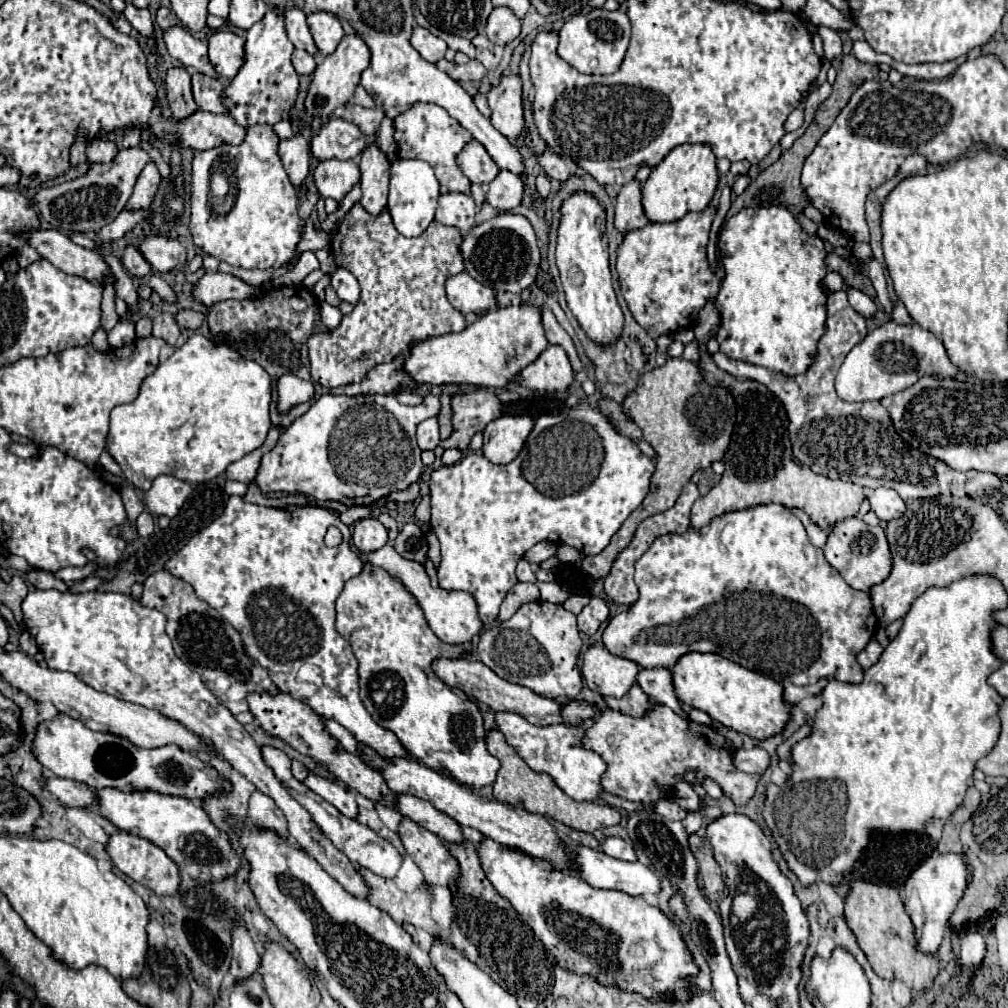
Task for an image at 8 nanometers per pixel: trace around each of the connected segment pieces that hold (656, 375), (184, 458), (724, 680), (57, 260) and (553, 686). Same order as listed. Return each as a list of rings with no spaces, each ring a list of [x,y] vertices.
[[[667,359],[663,367],[643,373],[637,387],[627,393],[623,401],[623,413],[641,431],[643,439],[655,449],[655,473],[651,475],[651,491],[641,507],[627,517],[621,529],[611,537],[611,543],[595,557],[583,557],[581,569],[591,579],[607,577],[615,557],[631,543],[637,525],[657,513],[671,509],[697,469],[709,467],[713,461],[721,461],[731,439],[735,423],[735,403],[725,387],[711,387],[703,381],[699,367],[687,359]]]
[[[195,333],[181,347],[177,347],[173,355],[155,369],[155,373],[143,379],[139,397],[133,403],[119,405],[111,411],[107,451],[123,469],[125,479],[143,491],[147,491],[153,479],[161,473],[169,473],[189,483],[211,481],[221,475],[229,463],[239,461],[247,453],[261,447],[267,431],[271,429],[269,405],[271,377],[257,361],[245,359],[229,345]]]
[[[685,653],[671,669],[675,695],[693,709],[709,713],[725,727],[753,739],[767,739],[779,733],[789,721],[789,707],[783,701],[783,687],[755,671],[749,671],[717,653]]]
[[[35,229],[35,233],[27,233],[27,243],[43,259],[63,269],[65,273],[73,273],[103,285],[107,275],[111,275],[111,269],[105,265],[99,251],[79,247],[67,235],[55,229]]]
[[[531,601],[507,619],[497,621],[479,637],[479,659],[501,679],[533,689],[549,699],[575,699],[583,687],[577,665],[583,641],[579,637],[577,619],[563,605],[547,601]]]

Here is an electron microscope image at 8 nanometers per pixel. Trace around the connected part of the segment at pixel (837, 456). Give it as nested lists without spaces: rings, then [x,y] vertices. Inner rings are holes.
[[[845,291],[831,293],[827,297],[827,331],[817,345],[817,357],[811,369],[803,375],[785,377],[773,373],[765,367],[755,367],[751,363],[733,361],[725,353],[717,351],[713,355],[715,365],[735,377],[745,377],[763,383],[787,411],[787,431],[791,437],[793,457],[807,465],[813,473],[825,475],[829,479],[851,481],[861,487],[877,489],[889,487],[899,493],[903,501],[915,501],[923,497],[953,495],[953,497],[995,497],[1001,495],[1001,479],[993,473],[979,471],[955,471],[943,461],[923,455],[921,451],[909,449],[901,437],[895,433],[893,423],[885,407],[877,401],[867,403],[847,403],[835,393],[835,375],[845,359],[845,355],[867,335],[865,317],[855,313],[847,301]],[[837,365],[837,369],[833,369]]]

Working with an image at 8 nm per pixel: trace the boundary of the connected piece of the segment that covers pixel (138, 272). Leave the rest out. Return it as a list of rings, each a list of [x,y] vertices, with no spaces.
[[[135,245],[125,247],[121,261],[123,261],[123,265],[125,265],[129,275],[147,277],[151,273],[151,265],[147,265],[147,259],[139,253],[139,249],[135,249]]]

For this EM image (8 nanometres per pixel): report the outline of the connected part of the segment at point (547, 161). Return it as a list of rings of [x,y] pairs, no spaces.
[[[545,151],[543,155],[539,155],[537,163],[545,171],[545,175],[549,175],[551,179],[557,179],[557,181],[565,181],[569,177],[569,173],[571,173],[567,169],[567,165],[563,163],[563,159],[559,155],[555,155],[555,153]]]

